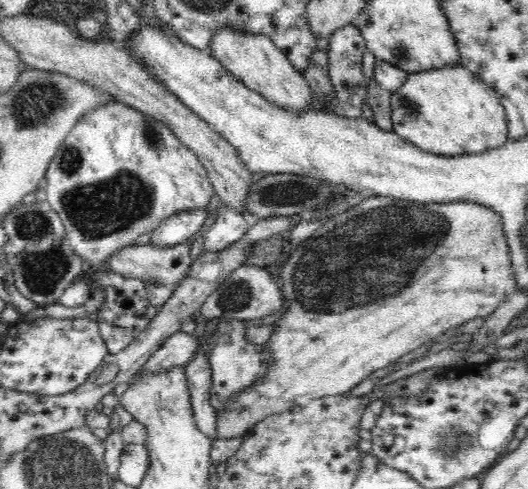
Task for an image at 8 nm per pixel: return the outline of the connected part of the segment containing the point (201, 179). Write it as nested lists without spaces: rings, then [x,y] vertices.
[[[119,101],[93,108],[75,122],[50,162],[45,180],[46,201],[61,217],[74,251],[93,272],[102,270],[102,263],[115,251],[143,234],[153,233],[165,218],[187,210],[206,209],[214,194],[199,157],[165,123]]]

